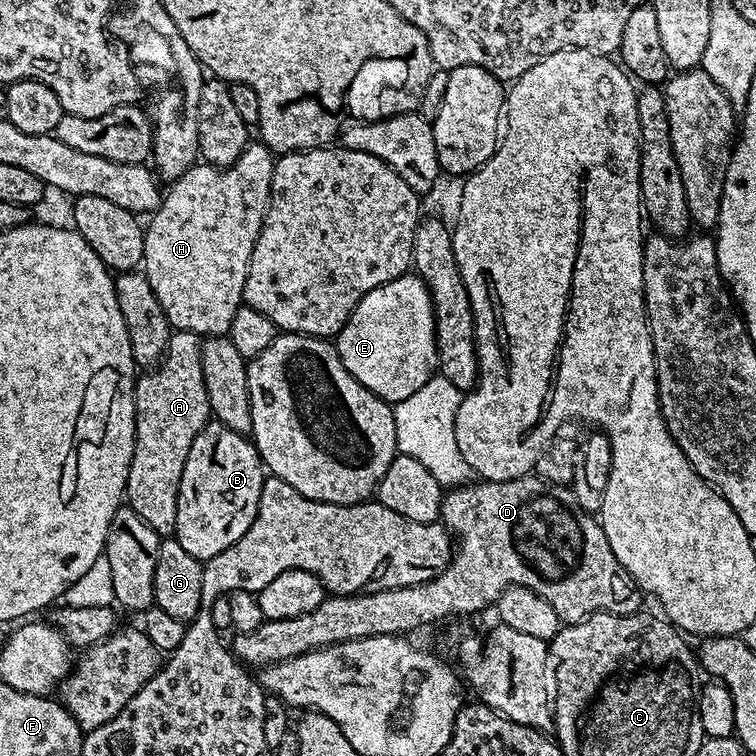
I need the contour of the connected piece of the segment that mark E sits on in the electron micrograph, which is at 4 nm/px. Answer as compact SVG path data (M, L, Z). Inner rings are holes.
M405 274L367 292L345 322L344 329L336 333L334 347L342 358L342 366L366 390L393 406L410 398L414 390L426 386L438 368L436 319L424 280L415 274Z

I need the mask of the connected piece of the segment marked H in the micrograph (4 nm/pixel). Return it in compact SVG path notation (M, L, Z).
M263 142L249 143L242 155L236 162L228 168L216 168L212 164L197 162L191 168L186 169L179 178L171 181L167 185L166 191L162 196L162 203L155 212L151 213L147 221L144 233L144 263L142 271L150 282L150 290L154 290L154 298L162 306L169 324L178 332L192 332L201 338L210 336L227 336L230 330L230 322L234 322L234 314L242 306L244 299L244 287L246 286L246 274L250 266L250 254L254 250L254 242L260 233L260 227L264 221L264 215L268 209L268 200L272 197L272 166L274 163L274 153L267 148Z

